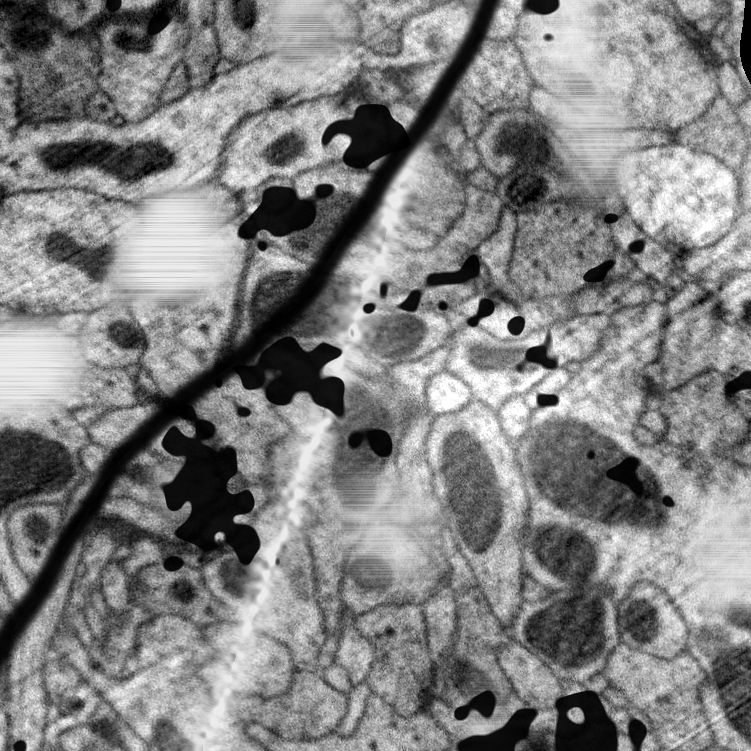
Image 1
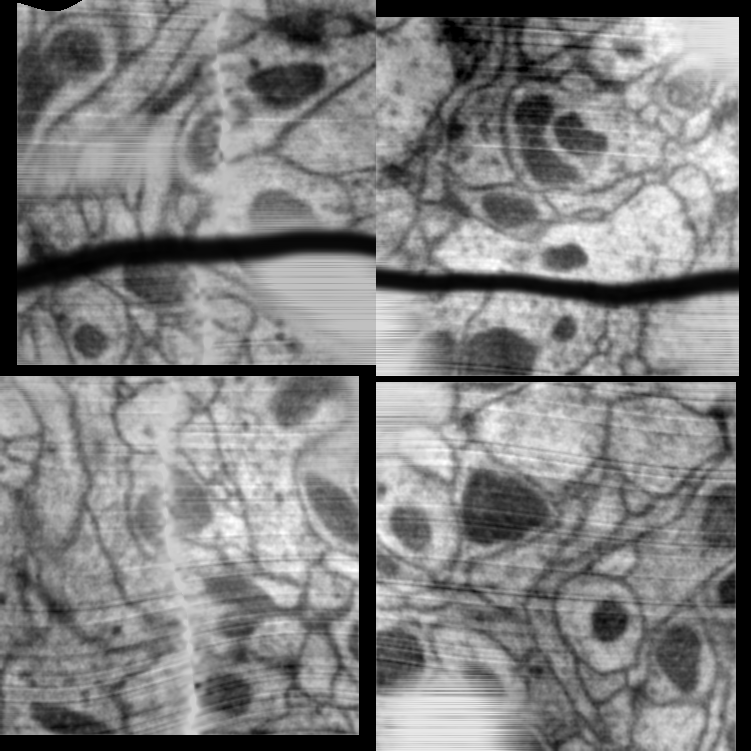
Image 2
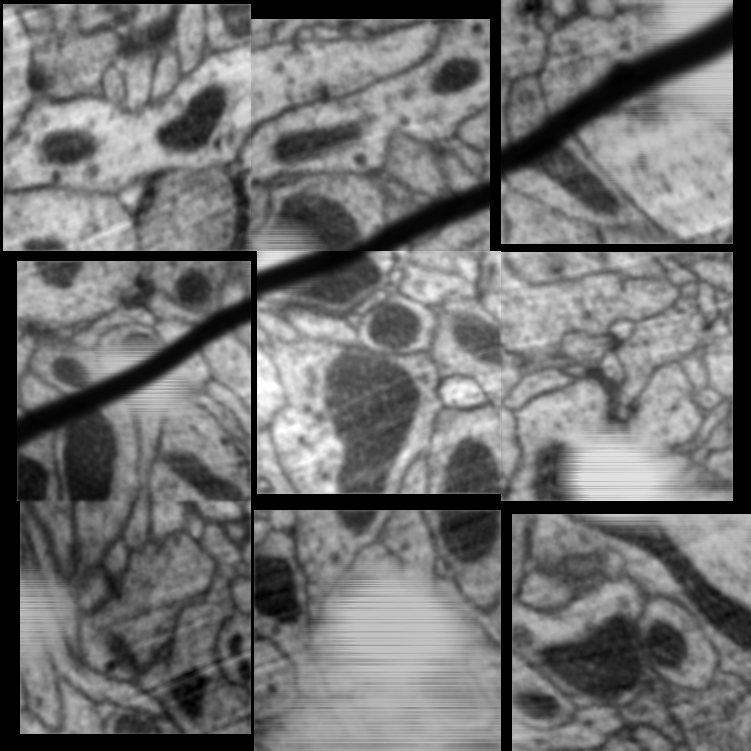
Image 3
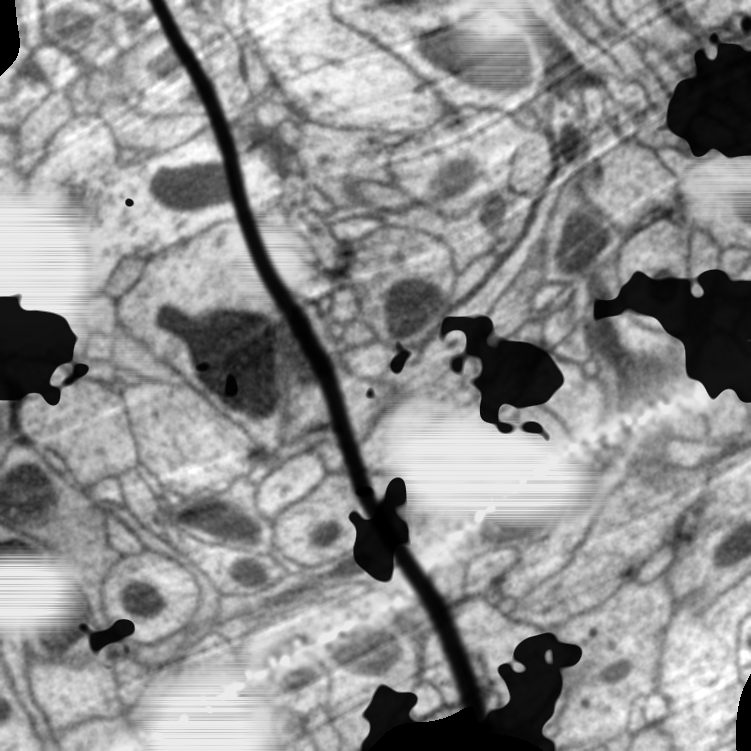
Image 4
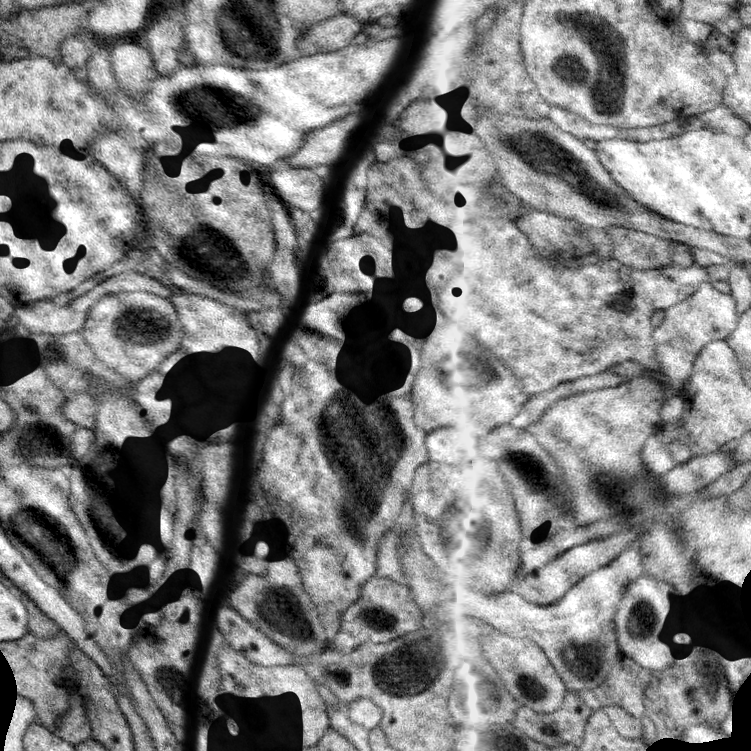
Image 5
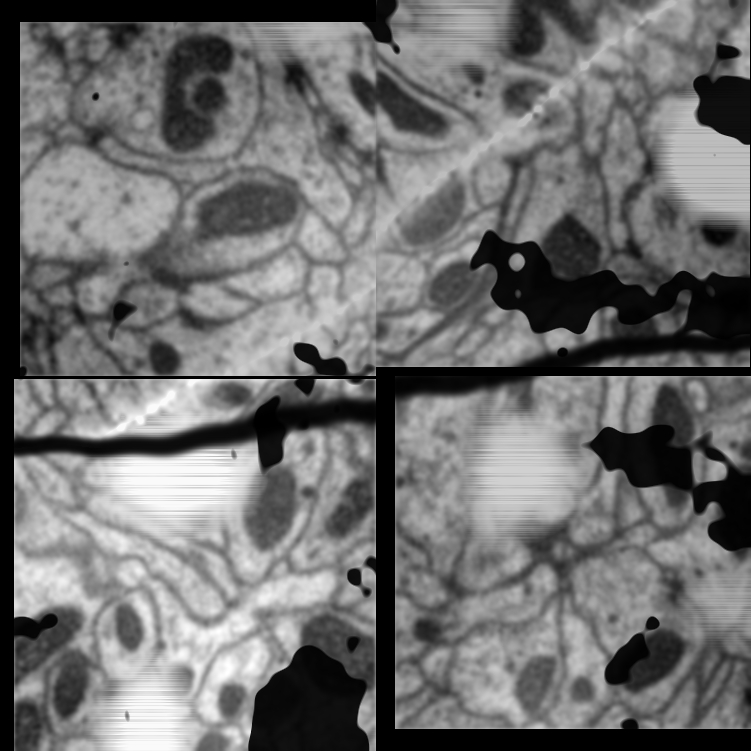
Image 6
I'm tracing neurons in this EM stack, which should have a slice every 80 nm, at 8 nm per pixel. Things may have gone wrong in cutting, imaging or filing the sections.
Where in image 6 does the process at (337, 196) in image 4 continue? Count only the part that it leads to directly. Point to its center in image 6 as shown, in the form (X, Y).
(372, 198)

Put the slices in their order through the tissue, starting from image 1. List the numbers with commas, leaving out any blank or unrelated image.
1, 3, 5, 6, 2, 4

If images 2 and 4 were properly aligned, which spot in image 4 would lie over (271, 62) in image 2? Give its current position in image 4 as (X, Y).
(460, 24)

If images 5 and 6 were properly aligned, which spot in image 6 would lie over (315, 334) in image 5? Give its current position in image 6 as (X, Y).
(437, 337)

